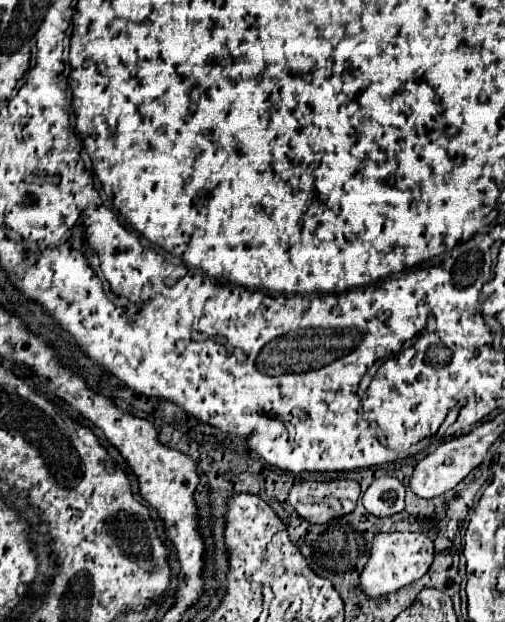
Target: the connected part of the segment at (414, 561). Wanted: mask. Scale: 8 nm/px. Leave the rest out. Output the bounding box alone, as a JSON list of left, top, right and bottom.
[359,532,434,598]

